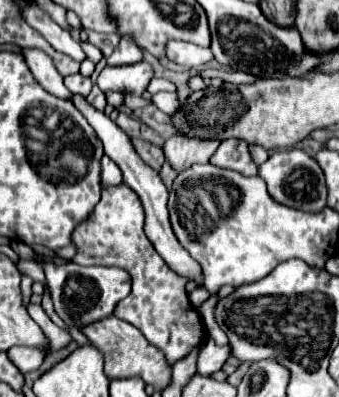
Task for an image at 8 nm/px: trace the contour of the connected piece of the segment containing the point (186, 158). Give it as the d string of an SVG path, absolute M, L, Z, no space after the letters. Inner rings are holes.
M173 135L171 139L165 141L163 151L171 169L181 173L195 163L207 163L217 147L219 147L219 141L181 139L181 135Z

